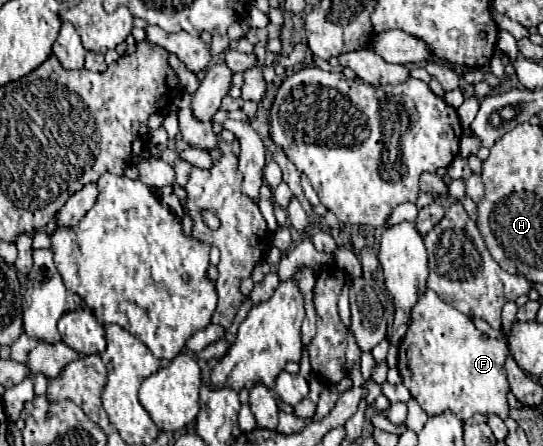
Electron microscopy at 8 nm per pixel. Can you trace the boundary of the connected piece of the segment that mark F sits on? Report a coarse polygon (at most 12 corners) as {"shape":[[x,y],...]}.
{"shape":[[427,290],[391,384],[429,416],[509,417],[503,338]]}

